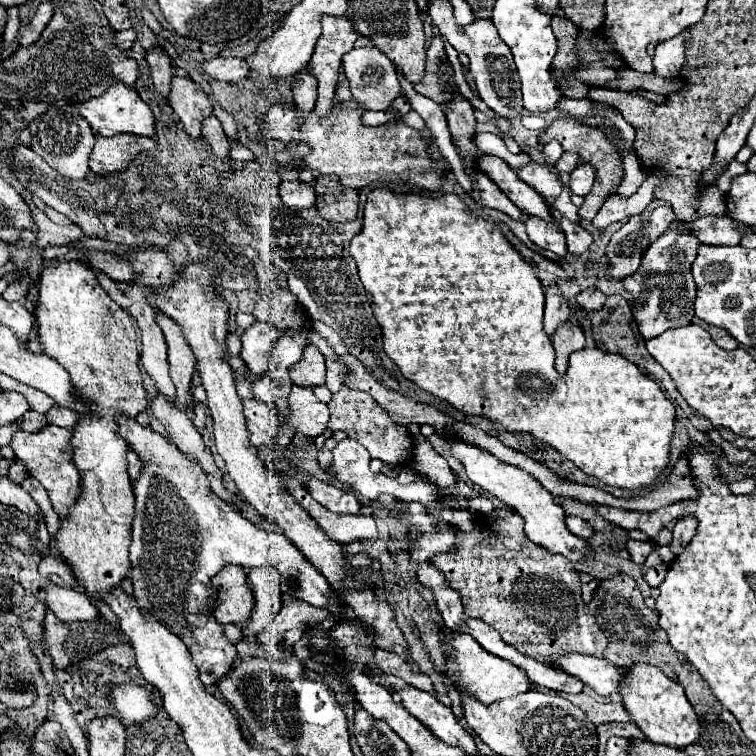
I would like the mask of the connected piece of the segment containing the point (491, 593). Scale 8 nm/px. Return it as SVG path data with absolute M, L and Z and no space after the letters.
M504 508L492 510L488 516L474 516L474 530L456 530L456 548L452 552L442 552L432 558L434 568L446 576L446 584L458 590L466 616L480 618L500 632L502 640L514 646L524 656L540 660L542 664L552 664L558 654L578 652L602 658L606 650L606 636L590 614L588 606L582 602L580 578L572 562L560 554L550 554L542 546L532 544L524 536L524 520L520 514Z

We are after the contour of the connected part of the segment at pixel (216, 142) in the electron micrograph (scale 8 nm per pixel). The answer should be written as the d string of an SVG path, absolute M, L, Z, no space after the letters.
M208 116L202 120L202 138L212 146L214 154L222 160L228 160L228 138L222 130L222 124L216 116Z

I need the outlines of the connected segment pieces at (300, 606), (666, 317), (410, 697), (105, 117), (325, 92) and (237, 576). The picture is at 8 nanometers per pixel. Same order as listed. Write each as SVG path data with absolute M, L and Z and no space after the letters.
M302 600L284 602L272 626L258 634L258 656L270 660L290 658L294 654L294 644L304 636L304 624L318 626L324 618L332 618L332 614Z
M672 228L672 232L668 230L654 244L648 246L648 250L642 256L640 268L632 276L622 280L626 292L632 294L630 308L644 340L656 338L670 328L678 328L692 322L696 284L692 280L690 266L694 262L698 246L700 240L694 234L678 232L676 228Z
M390 674L382 676L382 682L390 684L390 688L402 696L404 708L412 716L416 716L426 728L430 728L440 740L444 740L446 744L458 746L464 752L476 754L474 738L458 724L452 710L448 706L444 706L436 696L422 692L418 688L412 688L404 680L390 676Z
M120 82L112 84L102 96L76 104L76 108L78 108L80 116L86 118L86 122L92 126L92 130L96 130L100 136L116 136L122 132L148 136L148 138L154 136L154 114L152 114L152 110L132 88L126 88Z
M346 16L322 18L322 36L310 60L310 70L318 80L316 112L320 112L322 116L328 114L334 106L342 56L354 48L356 40L358 40L358 32L354 30L352 22Z
M228 564L214 578L212 584L218 588L218 604L214 618L220 624L238 624L250 618L254 608L254 596L246 586L246 574L242 566Z

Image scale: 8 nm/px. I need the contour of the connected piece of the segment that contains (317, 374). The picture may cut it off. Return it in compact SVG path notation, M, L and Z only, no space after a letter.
M306 346L304 354L300 358L300 362L296 362L290 368L290 378L296 386L322 386L324 384L324 376L326 376L326 364L324 364L324 356L320 354L320 350L316 346Z

